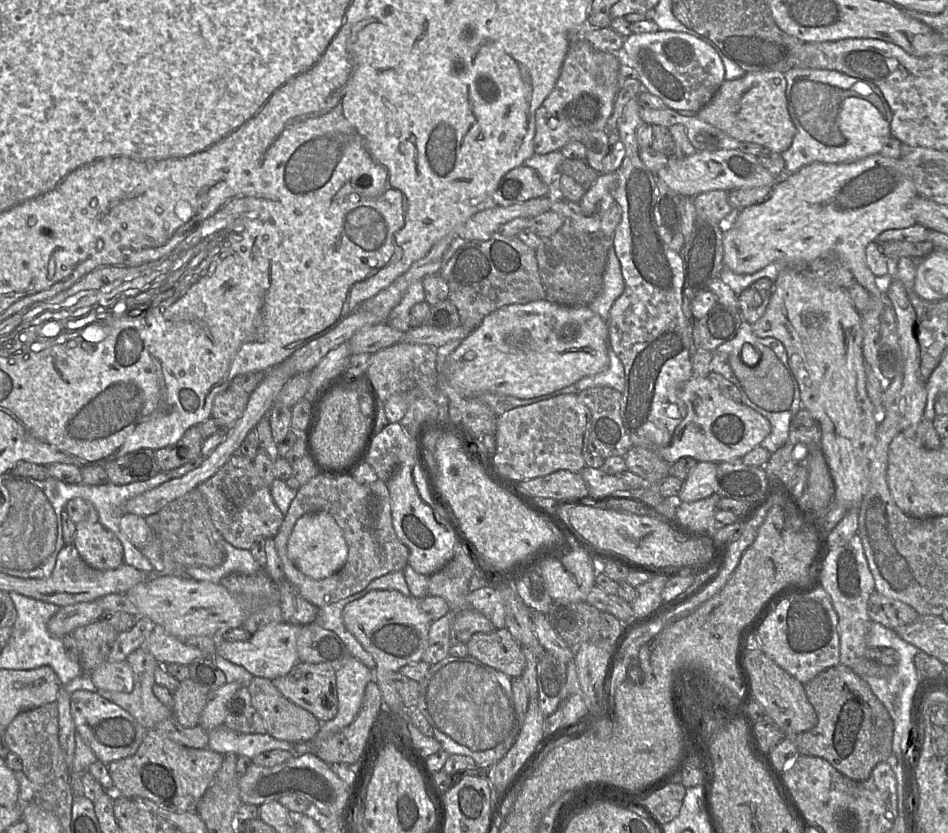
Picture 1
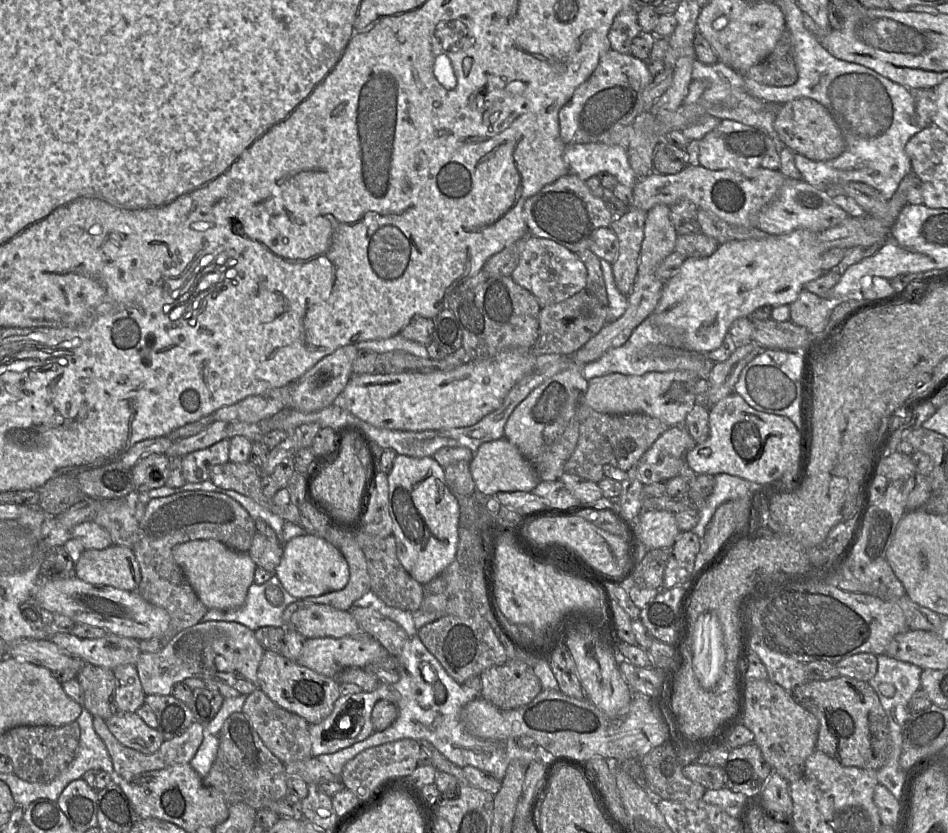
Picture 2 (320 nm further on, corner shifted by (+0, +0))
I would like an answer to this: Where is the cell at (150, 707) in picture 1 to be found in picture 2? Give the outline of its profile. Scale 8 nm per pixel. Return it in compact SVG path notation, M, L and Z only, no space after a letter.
M190 490L147 500L139 525L138 541L132 548L141 571L137 592L147 602L166 610L170 624L164 634L140 640L141 652L161 651L177 633L201 622L208 611L175 562L172 555L174 546L189 541L213 539L231 550L248 553L255 533L255 521L247 510L223 493Z

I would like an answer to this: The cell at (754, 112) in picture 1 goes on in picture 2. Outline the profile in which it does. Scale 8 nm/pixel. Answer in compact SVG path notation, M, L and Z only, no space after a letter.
M798 98L777 106L773 128L785 146L814 161L834 159L845 149L836 121L822 104L810 98Z

